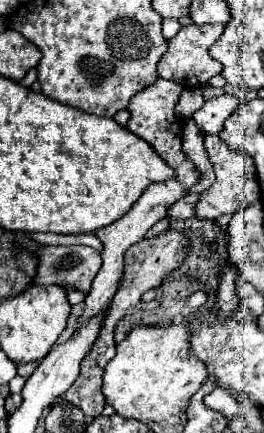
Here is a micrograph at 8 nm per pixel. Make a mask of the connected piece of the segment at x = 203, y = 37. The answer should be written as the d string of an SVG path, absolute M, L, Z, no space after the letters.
M191 23L191 25L181 27L181 31L171 41L167 41L169 49L163 55L163 59L159 61L157 73L163 79L175 81L175 83L179 83L185 89L187 87L201 87L201 85L205 85L213 75L221 73L221 69L223 69L221 63L211 59L209 53L207 53L209 45L213 45L221 37L223 31L225 31L225 27L219 27L219 23L217 25L195 25L195 23Z

